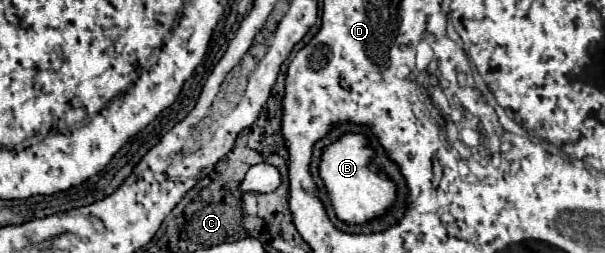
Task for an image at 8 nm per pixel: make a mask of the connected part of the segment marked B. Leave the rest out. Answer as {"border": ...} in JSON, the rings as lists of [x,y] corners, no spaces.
{"border":[[[345,132],[323,148],[319,178],[325,184],[337,220],[345,224],[369,224],[395,208],[397,184],[383,170],[373,170],[369,166],[373,154],[375,150],[371,148],[367,134],[361,132]]]}

